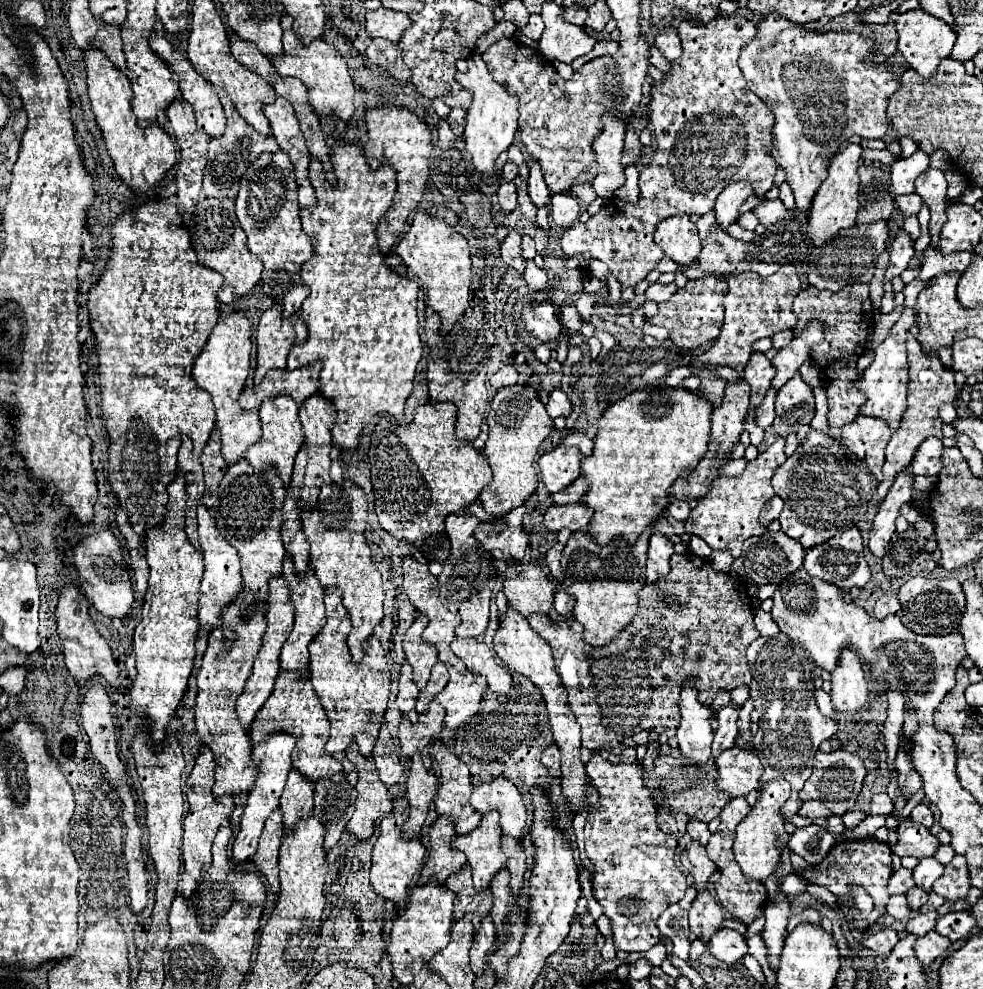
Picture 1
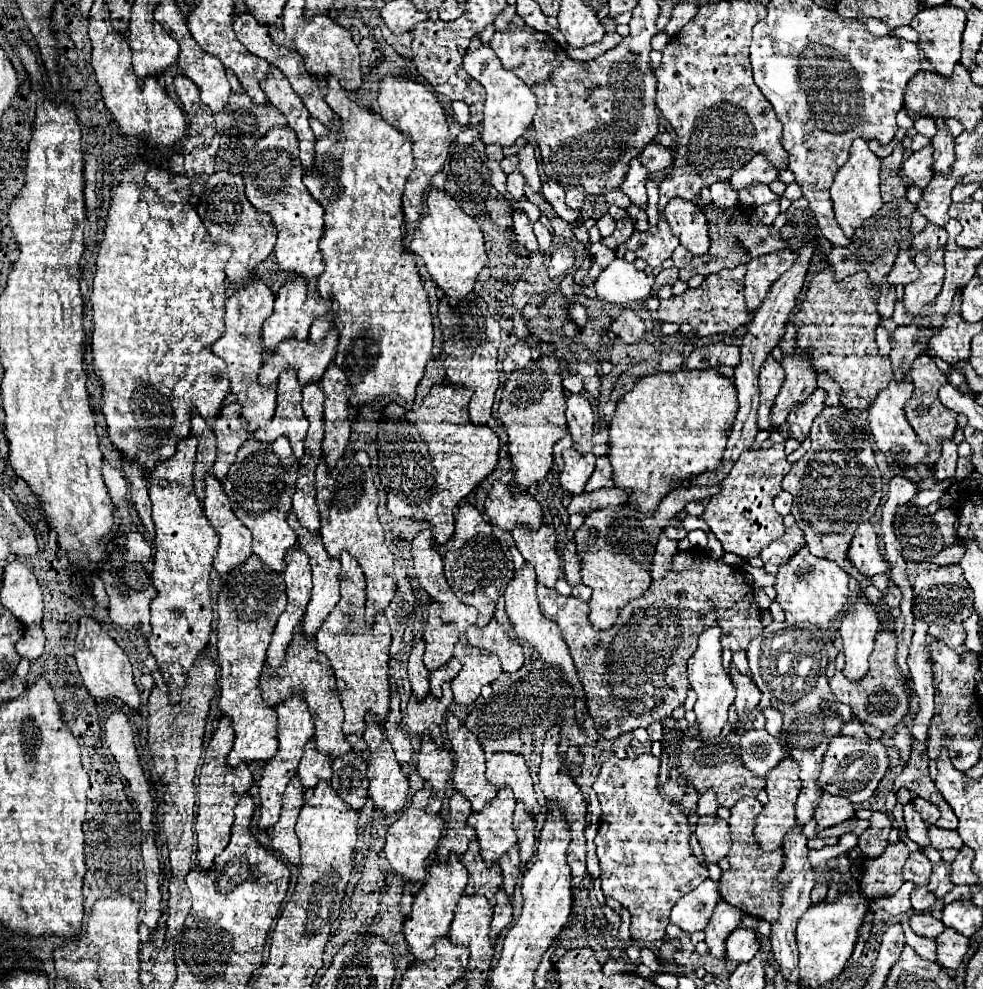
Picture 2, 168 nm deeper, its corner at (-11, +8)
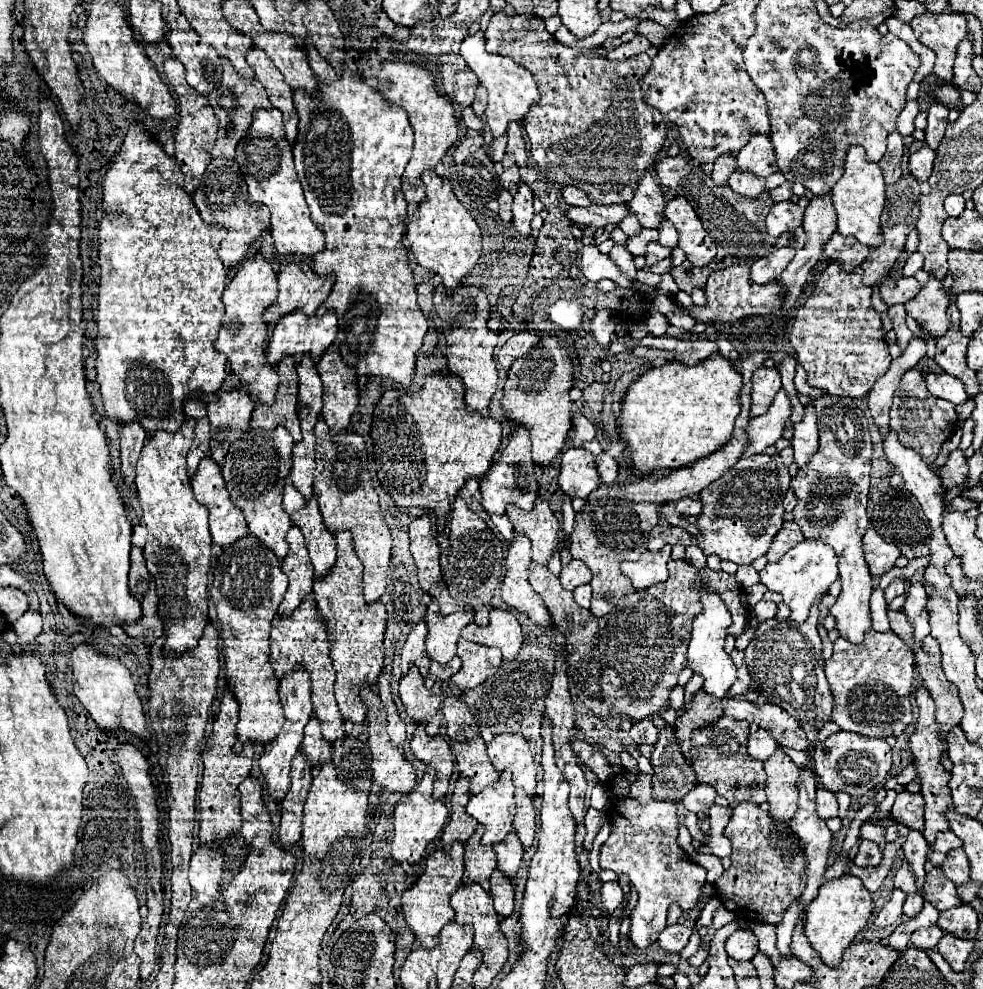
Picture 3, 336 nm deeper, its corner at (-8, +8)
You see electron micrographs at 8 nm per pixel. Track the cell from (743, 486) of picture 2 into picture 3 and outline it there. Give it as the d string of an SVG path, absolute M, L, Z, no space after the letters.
M757 454L741 458L733 470L725 472L713 486L701 490L703 510L695 526L699 528L697 544L705 556L715 554L735 564L751 564L755 558L767 554L771 540L783 524L783 498L789 490L789 482L789 470L779 454Z

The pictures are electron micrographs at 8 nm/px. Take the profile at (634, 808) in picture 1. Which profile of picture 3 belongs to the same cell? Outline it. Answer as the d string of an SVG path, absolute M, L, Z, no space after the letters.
M621 770L619 774L613 774L611 780L607 782L609 798L611 798L611 820L613 820L613 830L609 840L601 848L601 868L613 870L617 874L627 874L629 882L637 888L639 892L639 902L633 908L631 914L631 940L639 948L647 948L653 944L661 930L667 926L667 908L671 902L679 902L681 906L687 906L691 910L695 906L701 894L701 888L705 884L705 868L699 864L693 864L687 854L679 848L677 844L677 808L673 802L657 802L651 798L651 776L643 776L641 772L631 772L631 770Z

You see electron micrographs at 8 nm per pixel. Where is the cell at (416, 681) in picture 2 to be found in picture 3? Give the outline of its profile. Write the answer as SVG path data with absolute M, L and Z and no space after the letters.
M423 618L413 626L413 630L409 632L405 646L401 650L403 674L409 672L409 664L417 664L425 656L425 638L427 638L427 626L425 626L425 618Z

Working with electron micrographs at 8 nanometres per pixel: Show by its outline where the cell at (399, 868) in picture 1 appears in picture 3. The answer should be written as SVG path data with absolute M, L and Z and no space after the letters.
M429 768L423 774L423 778L415 784L415 788L409 794L403 794L395 806L395 836L393 836L391 852L397 862L417 864L423 858L427 844L435 840L435 836L441 832L441 828L449 818L447 806L441 800L433 798L433 778L435 778L435 772L433 768Z

